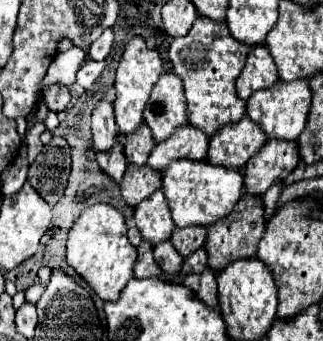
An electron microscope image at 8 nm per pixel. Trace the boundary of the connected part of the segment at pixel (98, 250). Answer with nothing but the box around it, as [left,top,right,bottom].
[67,204,137,302]

